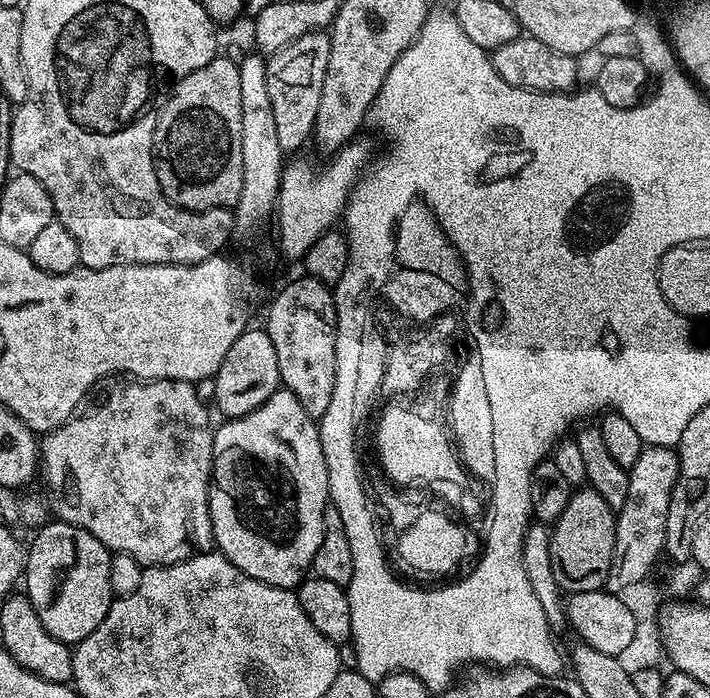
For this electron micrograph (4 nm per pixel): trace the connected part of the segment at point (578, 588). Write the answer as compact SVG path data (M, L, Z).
M590 486L573 491L570 502L566 502L566 510L562 510L562 514L550 528L550 562L554 566L554 578L560 589L568 594L599 592L607 585L610 562L614 558L615 533L616 512L610 506L606 506L606 498L602 498L602 494L598 494Z

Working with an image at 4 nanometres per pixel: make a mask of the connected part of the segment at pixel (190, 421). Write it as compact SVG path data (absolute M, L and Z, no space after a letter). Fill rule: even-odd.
M142 380L139 382L124 382L113 396L108 396L104 404L97 406L93 412L77 415L66 421L61 428L47 433L39 441L42 478L48 483L47 503L50 512L57 520L65 520L79 528L85 528L98 542L102 542L113 553L125 552L133 556L140 566L159 566L165 563L164 548L176 548L187 540L193 540L197 549L208 550L213 547L212 523L208 513L208 487L212 481L212 433L213 425L208 425L208 408L206 400L199 396L197 385L187 380Z

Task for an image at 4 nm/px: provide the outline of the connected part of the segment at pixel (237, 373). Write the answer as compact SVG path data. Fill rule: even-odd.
M249 326L238 338L234 338L234 346L226 354L222 366L218 366L213 379L214 408L221 412L221 417L235 418L250 414L250 410L258 410L270 394L281 391L282 385L278 374L278 358L274 355L274 342L270 342L270 334L263 327Z

